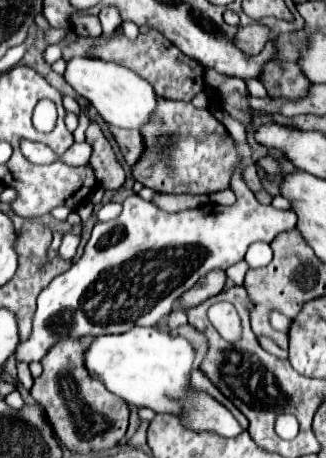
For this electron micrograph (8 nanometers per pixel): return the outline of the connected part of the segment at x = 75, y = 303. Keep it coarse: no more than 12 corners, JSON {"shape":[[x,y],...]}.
{"shape":[[236,141],[232,207],[140,195],[40,295],[16,361],[60,337],[156,325],[208,271],[296,227],[258,203]]}

